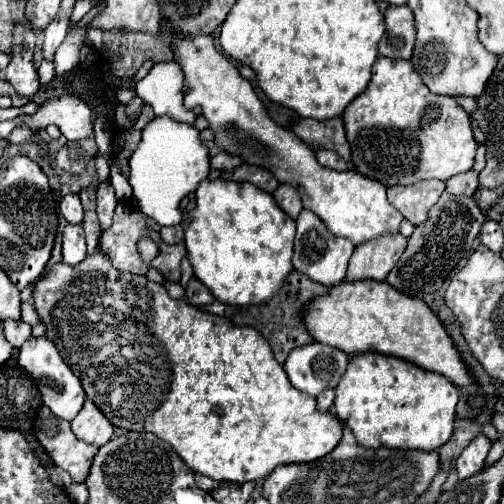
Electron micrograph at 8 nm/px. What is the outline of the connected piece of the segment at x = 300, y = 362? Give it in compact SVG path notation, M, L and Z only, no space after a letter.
M314 342L294 348L284 362L284 370L296 390L316 398L320 392L338 386L348 362L350 358L342 350Z

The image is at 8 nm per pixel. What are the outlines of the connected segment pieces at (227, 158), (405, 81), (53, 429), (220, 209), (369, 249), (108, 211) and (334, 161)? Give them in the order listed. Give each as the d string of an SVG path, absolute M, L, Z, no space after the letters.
M220 152L220 154L216 154L216 156L210 158L210 168L212 170L224 172L224 170L234 170L236 166L240 166L240 160L236 156L226 154L226 152Z
M378 56L372 68L372 80L366 90L356 96L344 110L344 128L346 138L352 148L352 166L356 172L380 180L386 186L396 184L416 184L420 180L448 180L454 174L466 172L474 166L474 154L478 150L478 142L474 140L470 128L470 116L466 110L450 96L432 94L422 82L420 74L414 70L408 60L390 60Z
M44 406L34 422L34 432L54 464L64 468L72 482L84 482L88 478L98 446L78 440L70 430L70 422L54 416Z
M204 180L196 188L196 206L184 232L194 276L216 300L232 306L264 304L286 282L294 256L296 222L286 216L272 194L250 182Z
M382 236L382 240L372 240L368 244L356 246L344 282L356 280L386 280L388 272L400 260L406 248L406 238L398 236Z
M110 180L102 182L96 190L96 202L98 202L98 218L100 218L100 228L104 230L106 226L110 226L112 220L112 212L118 204L118 198L114 194L114 186Z
M318 150L318 152L316 152L316 160L318 160L324 168L348 170L348 164L344 162L344 158L340 158L336 152L330 152L330 150Z

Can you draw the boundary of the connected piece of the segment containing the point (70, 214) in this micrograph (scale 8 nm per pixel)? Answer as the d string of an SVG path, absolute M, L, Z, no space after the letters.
M66 194L60 200L60 212L70 224L80 224L82 222L82 202L78 194Z

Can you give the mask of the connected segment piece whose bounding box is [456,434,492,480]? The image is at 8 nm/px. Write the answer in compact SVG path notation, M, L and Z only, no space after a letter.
M478 434L468 446L466 450L460 454L460 458L456 460L456 468L458 468L458 476L464 480L472 474L478 474L484 466L484 460L488 456L488 450L490 450L492 442L484 436L484 434Z

